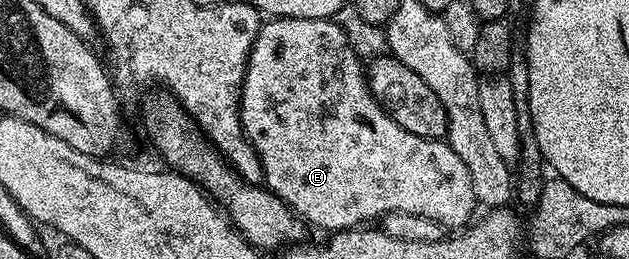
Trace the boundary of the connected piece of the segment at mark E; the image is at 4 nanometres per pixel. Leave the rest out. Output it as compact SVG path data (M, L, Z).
M269 18L262 23L259 34L253 43L253 49L247 62L245 81L241 87L241 125L245 137L251 142L253 149L259 154L263 166L264 187L273 192L289 209L306 225L328 230L356 228L362 222L373 222L388 212L406 212L407 214L423 214L423 218L431 218L439 222L446 230L461 230L474 219L473 208L478 207L475 190L471 186L471 174L467 174L467 166L459 159L459 154L451 150L444 139L417 137L397 125L388 115L381 101L373 96L369 88L366 65L361 65L362 57L358 55L345 29L336 19L316 20L315 18Z

